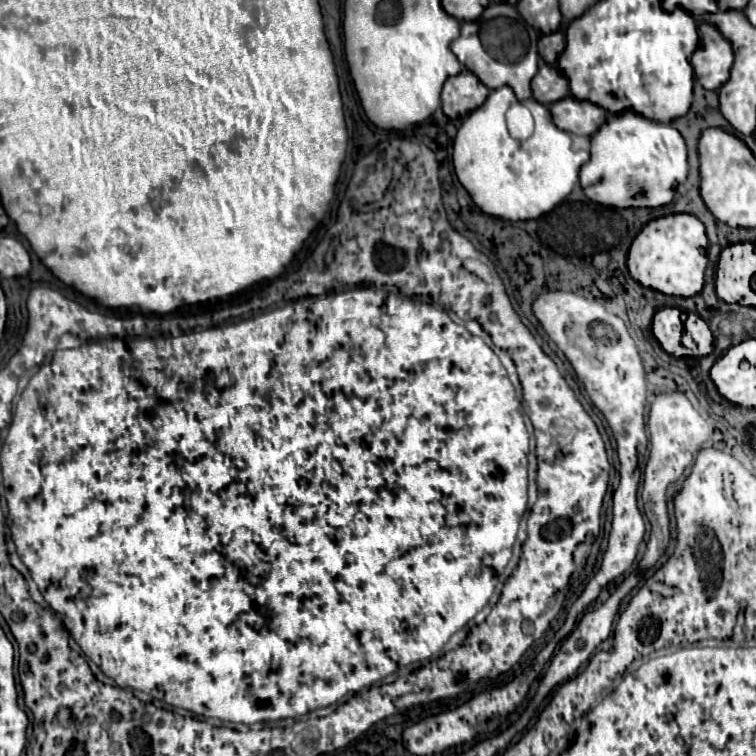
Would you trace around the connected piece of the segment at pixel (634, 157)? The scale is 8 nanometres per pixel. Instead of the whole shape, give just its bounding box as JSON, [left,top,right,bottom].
[580,111,694,209]

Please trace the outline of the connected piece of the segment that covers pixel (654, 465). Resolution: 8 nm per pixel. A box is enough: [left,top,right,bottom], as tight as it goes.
[640,393,714,569]

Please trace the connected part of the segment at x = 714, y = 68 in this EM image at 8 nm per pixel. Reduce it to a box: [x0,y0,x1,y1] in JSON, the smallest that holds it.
[690,21,734,89]

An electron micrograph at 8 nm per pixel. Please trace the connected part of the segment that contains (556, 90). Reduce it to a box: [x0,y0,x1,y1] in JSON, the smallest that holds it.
[532,63,568,105]

